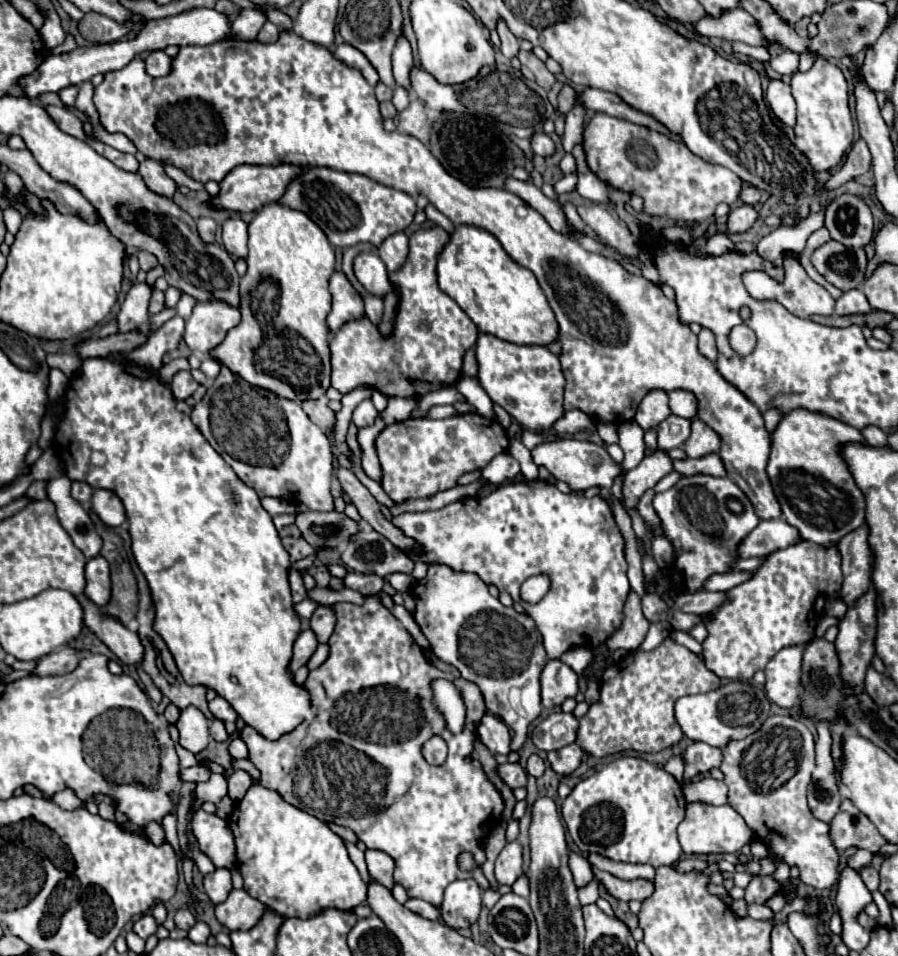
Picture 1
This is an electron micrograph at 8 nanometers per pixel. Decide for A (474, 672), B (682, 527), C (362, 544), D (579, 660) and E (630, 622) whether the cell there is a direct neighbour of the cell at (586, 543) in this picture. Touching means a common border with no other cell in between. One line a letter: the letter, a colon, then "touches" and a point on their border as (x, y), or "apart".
A: touches (460, 570)
B: apart
C: touches (411, 557)
D: touches (574, 648)
E: touches (621, 619)

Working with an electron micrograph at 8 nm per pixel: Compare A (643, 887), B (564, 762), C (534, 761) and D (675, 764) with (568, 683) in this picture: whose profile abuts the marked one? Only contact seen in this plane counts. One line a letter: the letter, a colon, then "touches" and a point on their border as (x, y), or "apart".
A: apart
B: apart
C: apart
D: apart

